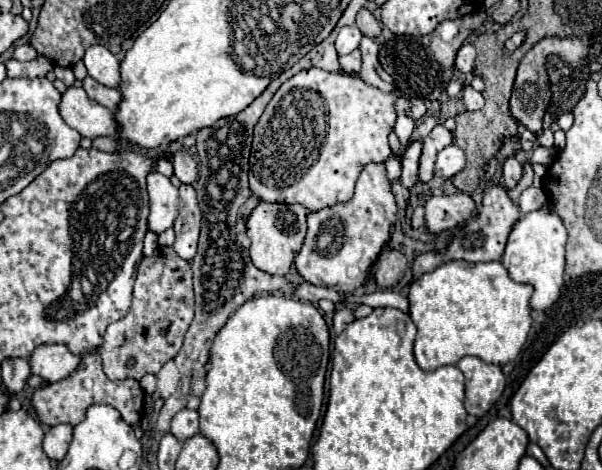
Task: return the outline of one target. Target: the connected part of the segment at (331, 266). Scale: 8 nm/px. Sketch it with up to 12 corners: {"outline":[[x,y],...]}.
{"outline":[[383,163],[347,203],[307,215],[295,267],[351,293],[397,215]]}

